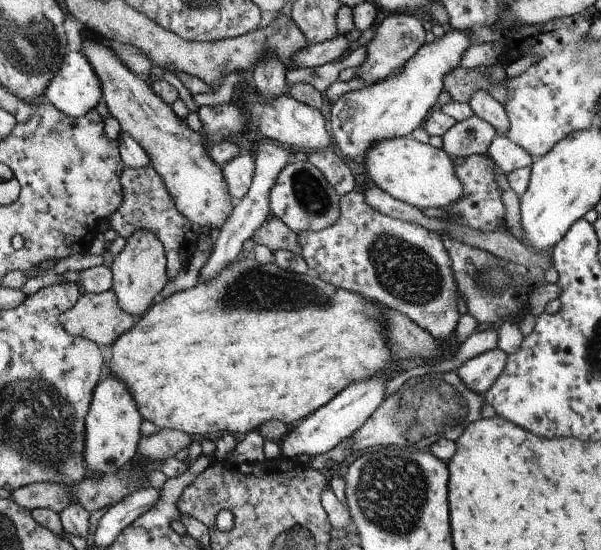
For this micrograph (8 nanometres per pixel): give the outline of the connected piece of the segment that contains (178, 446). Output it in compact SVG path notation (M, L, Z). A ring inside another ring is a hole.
M162 428L153 434L143 436L138 442L138 452L151 462L161 464L192 442L194 441L182 430Z

